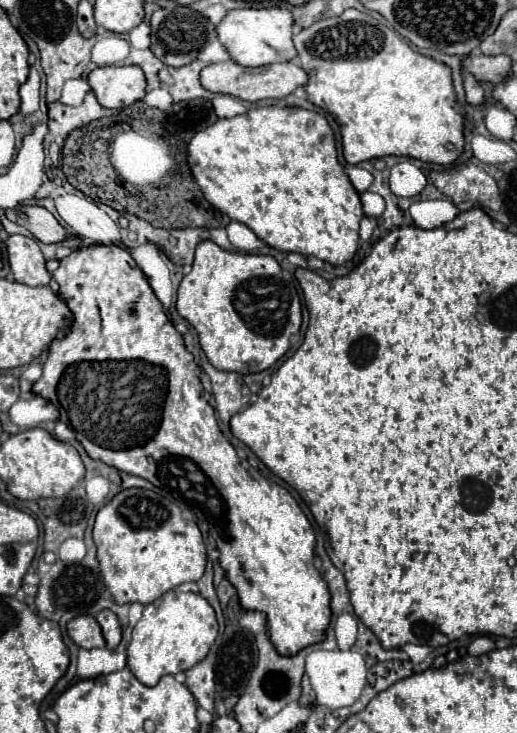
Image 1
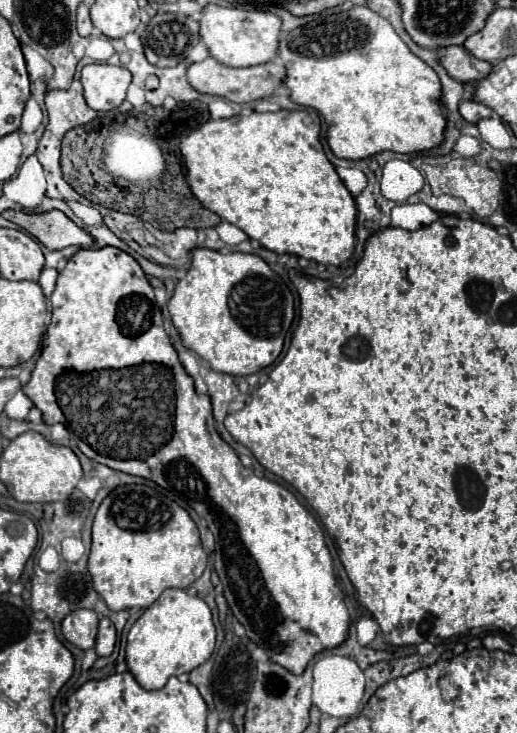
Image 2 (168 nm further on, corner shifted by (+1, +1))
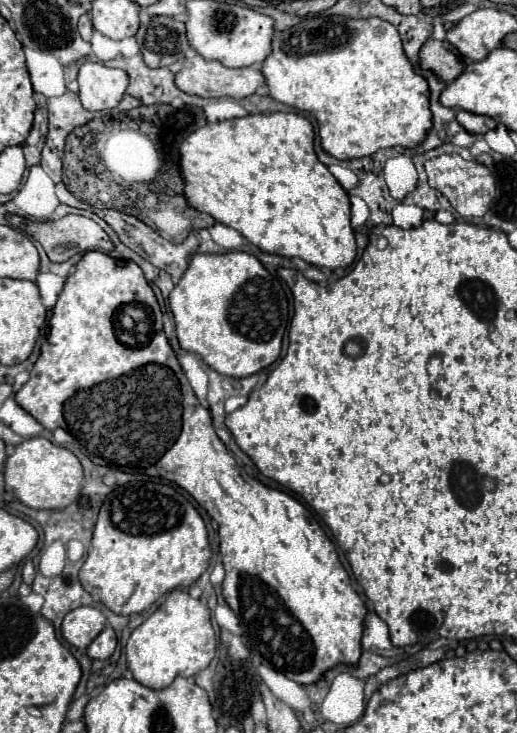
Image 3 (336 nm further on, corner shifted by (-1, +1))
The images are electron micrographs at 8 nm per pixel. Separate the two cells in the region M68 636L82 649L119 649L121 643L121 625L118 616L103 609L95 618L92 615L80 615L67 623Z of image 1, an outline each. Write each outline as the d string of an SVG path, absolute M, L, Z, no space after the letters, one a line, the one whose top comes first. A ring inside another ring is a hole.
M103 609L95 618L100 624L102 636L106 640L107 649L119 649L118 644L121 643L121 625L118 616L108 609Z
M80 615L67 623L68 636L82 649L106 648L100 624L92 615Z

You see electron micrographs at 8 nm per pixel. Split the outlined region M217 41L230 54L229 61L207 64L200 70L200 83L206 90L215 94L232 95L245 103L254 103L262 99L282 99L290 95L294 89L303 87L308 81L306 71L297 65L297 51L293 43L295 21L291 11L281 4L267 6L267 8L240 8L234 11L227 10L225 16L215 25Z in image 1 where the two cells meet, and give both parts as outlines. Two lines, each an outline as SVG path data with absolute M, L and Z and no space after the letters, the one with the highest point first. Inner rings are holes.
M281 4L267 8L240 8L227 10L215 25L217 41L225 47L235 63L242 67L270 67L272 63L296 61L297 51L293 43L295 21L291 11Z
M232 58L229 61L207 64L200 70L199 78L206 90L215 94L232 95L245 103L254 103L262 99L282 99L294 89L303 87L308 81L306 71L297 65L296 61L272 63L270 67L248 68L238 65Z

